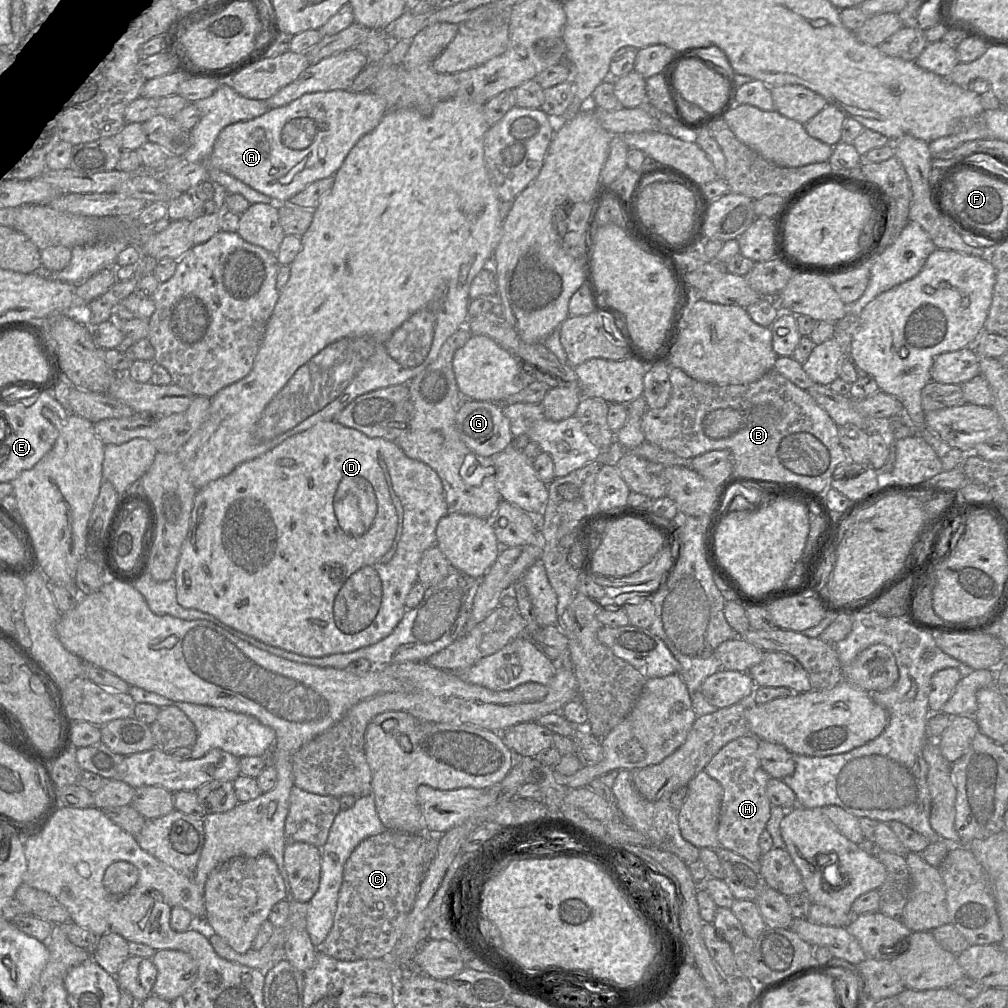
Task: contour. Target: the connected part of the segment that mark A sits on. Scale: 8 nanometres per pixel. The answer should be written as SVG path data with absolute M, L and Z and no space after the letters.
M334 90L308 93L285 106L270 109L259 117L226 126L219 133L211 154L204 162L182 162L177 167L164 169L158 176L170 188L192 193L198 183L209 177L208 170L215 168L271 197L276 204L288 204L289 199L309 184L334 176L350 150L362 136L377 127L386 112L385 101L371 91Z

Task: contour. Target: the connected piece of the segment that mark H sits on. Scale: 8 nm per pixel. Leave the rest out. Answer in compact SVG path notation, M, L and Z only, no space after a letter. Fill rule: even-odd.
M754 735L741 736L723 746L703 769L723 788L717 829L719 845L753 863L760 862L759 837L766 829L772 805L766 794L770 776L760 764L758 746L759 740Z

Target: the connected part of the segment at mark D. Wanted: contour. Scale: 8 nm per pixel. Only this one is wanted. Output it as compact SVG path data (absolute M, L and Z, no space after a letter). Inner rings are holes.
M335 420L323 421L303 432L285 439L283 442L261 456L241 463L230 474L209 482L196 492L193 508L191 510L189 530L180 548L178 563L173 575L176 582L176 599L178 604L183 608L195 609L208 613L218 618L223 623L241 631L242 633L252 636L265 644L279 647L303 656L324 657L332 654L347 653L359 648L370 646L391 634L402 619L406 612L406 597L412 587L418 582L418 570L421 557L426 550L433 545L436 545L437 524L447 513L448 507L441 479L431 467L421 461L414 460L406 456L406 454L394 441L377 437L368 437L356 429L339 424Z

